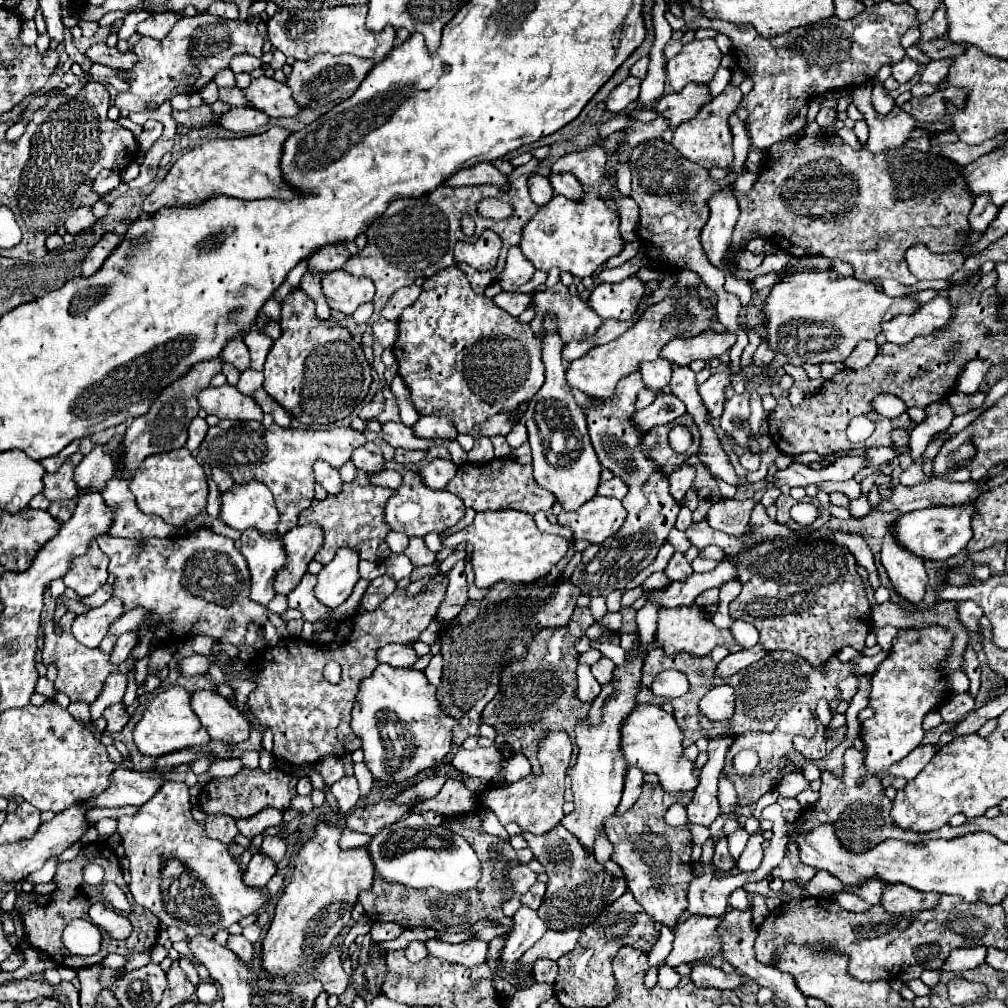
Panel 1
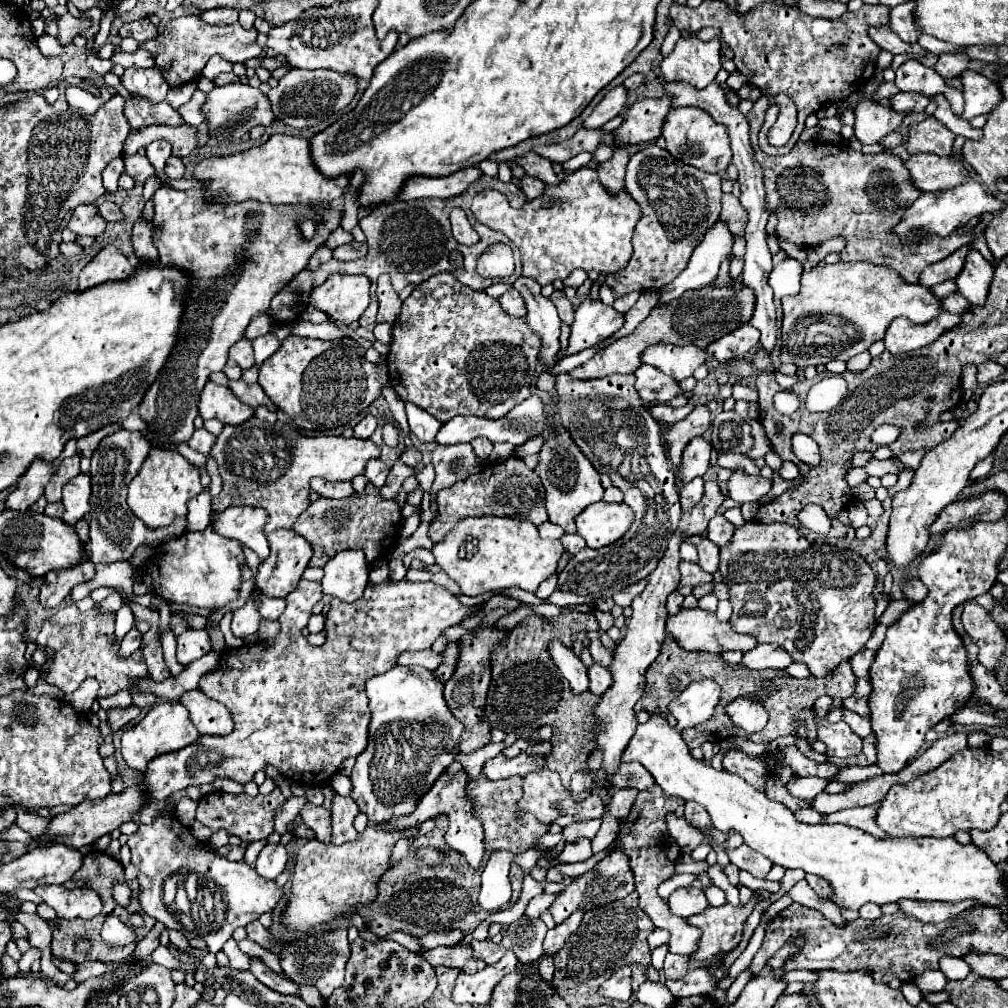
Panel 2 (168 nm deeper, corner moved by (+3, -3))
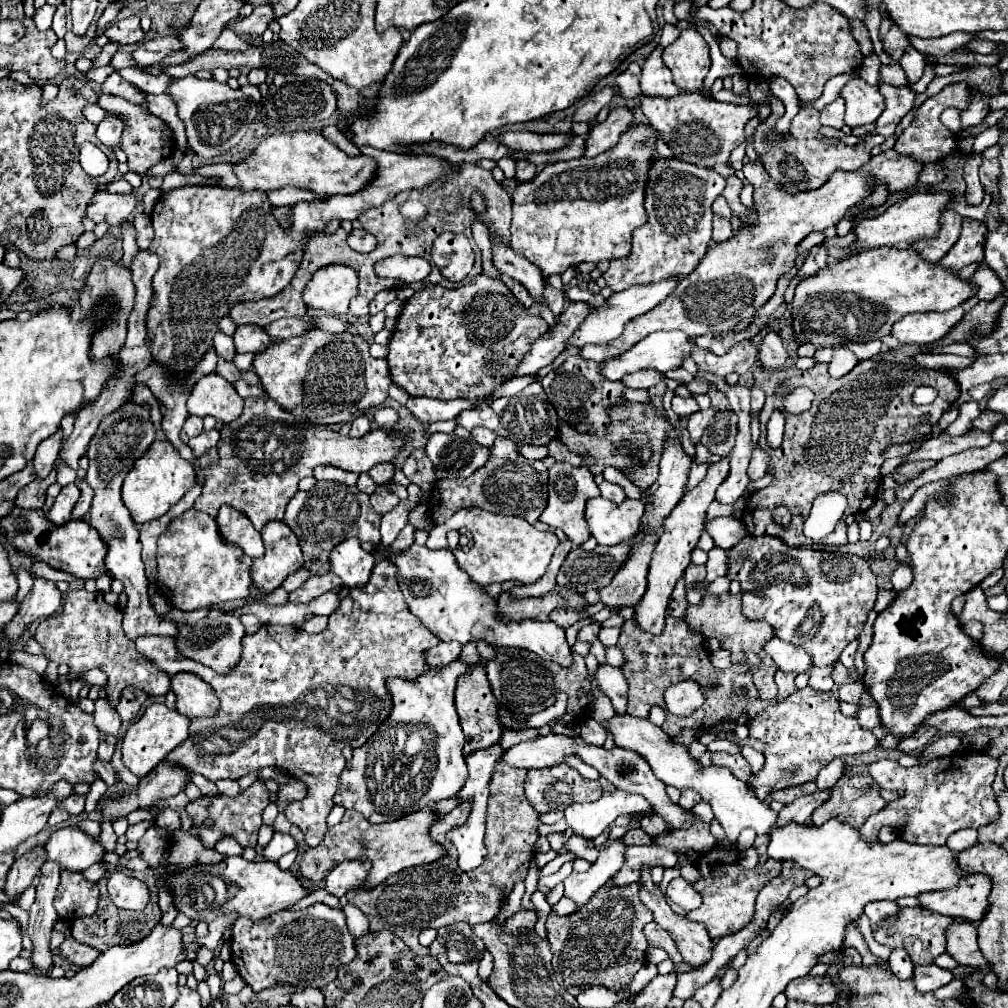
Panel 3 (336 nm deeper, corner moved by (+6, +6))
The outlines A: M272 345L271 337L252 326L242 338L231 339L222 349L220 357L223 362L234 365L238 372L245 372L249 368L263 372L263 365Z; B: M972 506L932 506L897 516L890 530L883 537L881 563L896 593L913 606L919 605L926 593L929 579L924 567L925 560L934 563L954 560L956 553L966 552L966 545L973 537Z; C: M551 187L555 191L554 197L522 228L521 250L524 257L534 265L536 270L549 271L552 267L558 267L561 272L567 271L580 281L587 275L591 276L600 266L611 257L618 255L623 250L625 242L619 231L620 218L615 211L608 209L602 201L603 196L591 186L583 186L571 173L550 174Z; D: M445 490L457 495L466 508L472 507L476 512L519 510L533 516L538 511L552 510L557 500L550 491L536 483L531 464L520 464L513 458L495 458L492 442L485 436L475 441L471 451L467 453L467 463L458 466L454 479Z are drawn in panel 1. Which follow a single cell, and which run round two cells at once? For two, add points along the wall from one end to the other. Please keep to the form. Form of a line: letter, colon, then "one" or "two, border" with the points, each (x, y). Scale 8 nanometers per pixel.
A: two, border (240, 338), (248, 349), (250, 367)
B: two, border (890, 529), (891, 535), (902, 547), (924, 560)
C: two, border (585, 186), (582, 197), (578, 201), (567, 198), (563, 194), (555, 194)
D: two, border (494, 459), (482, 464), (467, 462)

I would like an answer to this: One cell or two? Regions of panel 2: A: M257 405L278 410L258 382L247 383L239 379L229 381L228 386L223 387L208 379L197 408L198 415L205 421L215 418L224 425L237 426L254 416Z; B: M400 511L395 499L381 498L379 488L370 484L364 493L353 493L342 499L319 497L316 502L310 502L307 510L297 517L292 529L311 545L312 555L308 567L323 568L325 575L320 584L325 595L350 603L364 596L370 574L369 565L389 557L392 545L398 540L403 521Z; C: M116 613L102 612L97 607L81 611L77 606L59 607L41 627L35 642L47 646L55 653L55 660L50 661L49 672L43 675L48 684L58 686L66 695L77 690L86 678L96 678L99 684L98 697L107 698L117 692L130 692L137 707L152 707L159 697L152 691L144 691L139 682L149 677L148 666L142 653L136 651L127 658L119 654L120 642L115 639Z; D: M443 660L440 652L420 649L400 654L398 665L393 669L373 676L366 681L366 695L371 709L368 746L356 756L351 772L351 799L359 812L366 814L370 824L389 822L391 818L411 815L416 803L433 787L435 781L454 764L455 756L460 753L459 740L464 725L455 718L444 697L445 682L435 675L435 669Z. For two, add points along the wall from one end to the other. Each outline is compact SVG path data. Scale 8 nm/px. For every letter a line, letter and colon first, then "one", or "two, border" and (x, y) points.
A: two, border (228, 386), (230, 391), (239, 400), (253, 408)
B: two, border (368, 565), (363, 552), (359, 548), (350, 548), (341, 549), (322, 567)
C: one
D: two, border (398, 665), (417, 664), (433, 671)

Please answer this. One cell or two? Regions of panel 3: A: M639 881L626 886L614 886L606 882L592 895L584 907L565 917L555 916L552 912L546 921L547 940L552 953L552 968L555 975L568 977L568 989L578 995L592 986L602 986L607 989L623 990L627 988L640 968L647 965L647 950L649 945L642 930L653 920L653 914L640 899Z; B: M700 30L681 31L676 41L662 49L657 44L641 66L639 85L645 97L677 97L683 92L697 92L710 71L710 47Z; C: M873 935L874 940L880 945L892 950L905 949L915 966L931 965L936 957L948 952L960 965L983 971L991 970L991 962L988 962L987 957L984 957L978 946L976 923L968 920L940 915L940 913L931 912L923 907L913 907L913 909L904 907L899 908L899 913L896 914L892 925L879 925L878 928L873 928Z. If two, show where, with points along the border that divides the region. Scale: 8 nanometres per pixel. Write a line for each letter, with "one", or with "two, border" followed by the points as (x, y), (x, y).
A: one
B: two, border (663, 49), (660, 58), (671, 72), (673, 81), (683, 91)
C: two, border (958, 920), (946, 929), (946, 951)

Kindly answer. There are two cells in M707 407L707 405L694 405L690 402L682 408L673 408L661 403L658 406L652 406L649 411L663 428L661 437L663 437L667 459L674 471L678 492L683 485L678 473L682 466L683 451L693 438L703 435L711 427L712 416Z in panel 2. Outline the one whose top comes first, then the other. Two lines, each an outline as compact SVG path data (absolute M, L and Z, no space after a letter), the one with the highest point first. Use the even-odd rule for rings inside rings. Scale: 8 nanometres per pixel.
M693 402L688 403L682 408L673 408L673 406L661 403L658 406L652 406L649 412L655 421L663 421L666 422L667 425L670 425L681 422L687 418L690 412L693 411L693 407Z
M694 405L693 411L681 422L667 425L666 422L659 421L663 428L661 437L665 445L667 459L672 465L675 475L675 485L678 490L682 488L682 479L678 473L682 466L683 451L687 444L697 436L703 435L708 431L712 424L712 416L707 405Z

